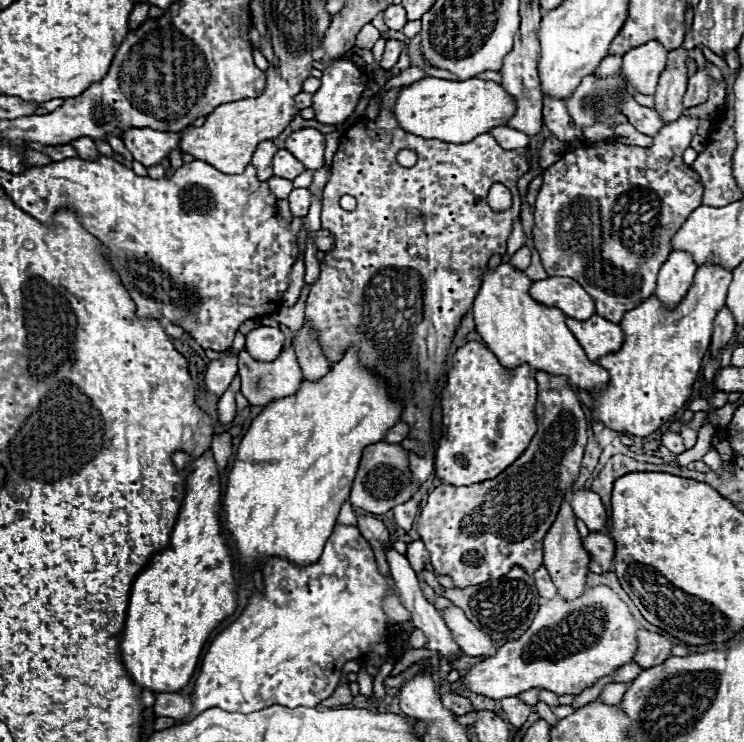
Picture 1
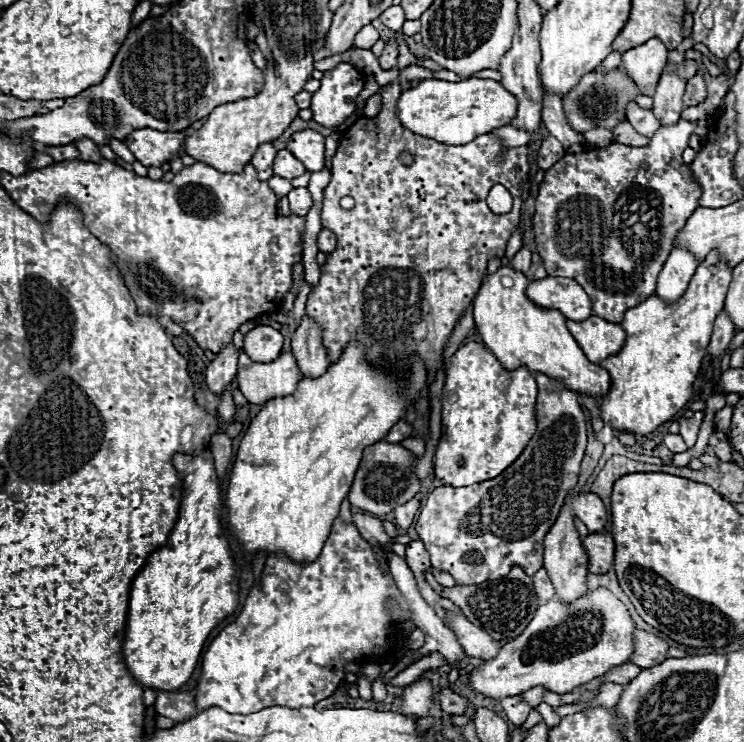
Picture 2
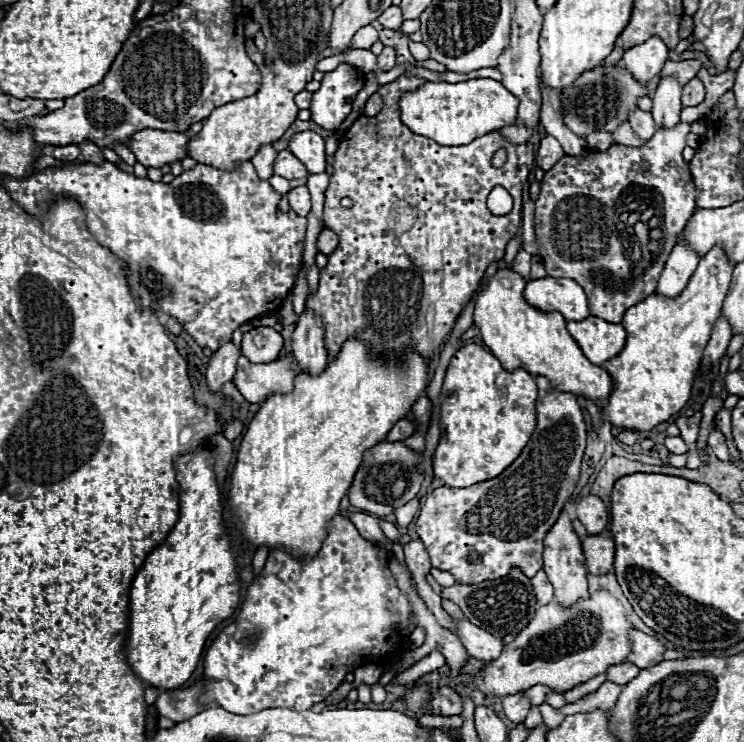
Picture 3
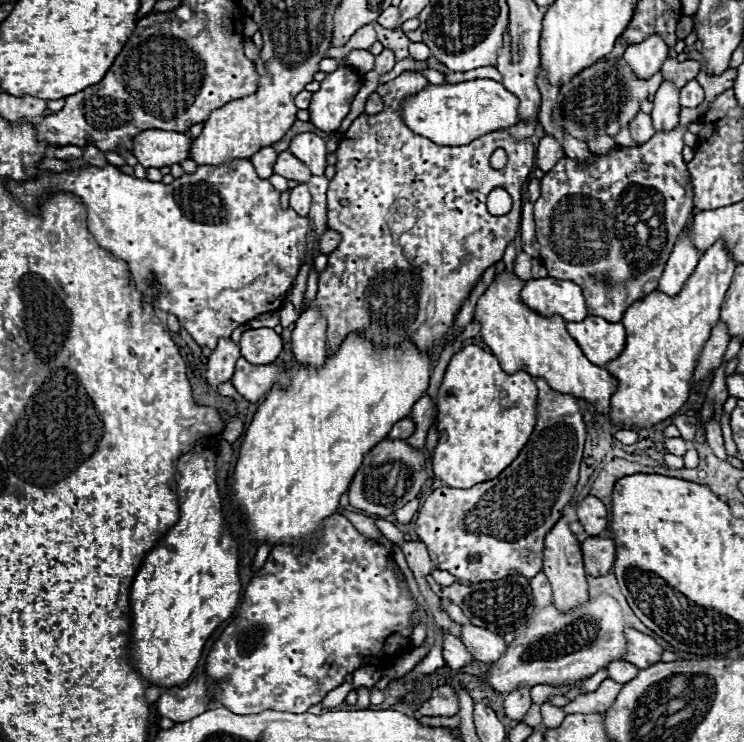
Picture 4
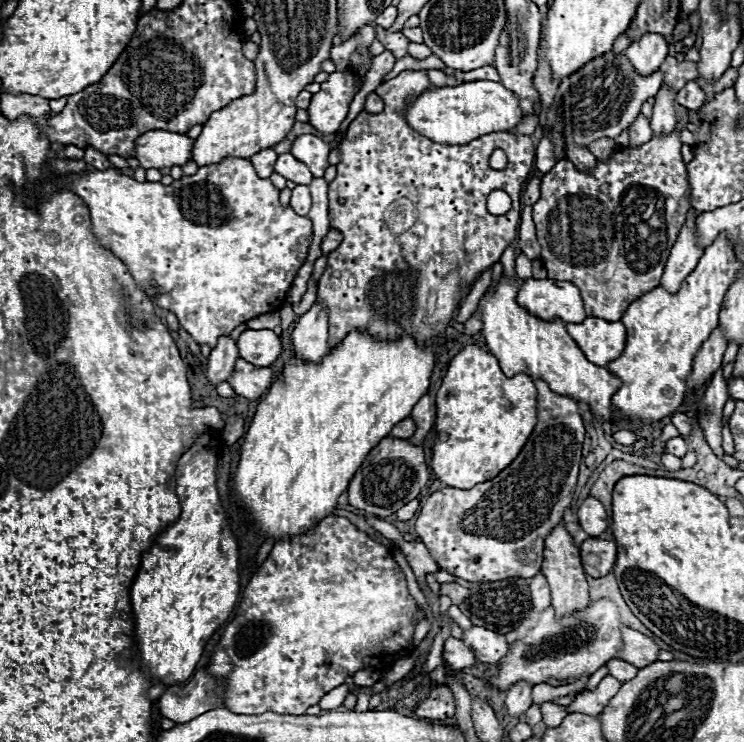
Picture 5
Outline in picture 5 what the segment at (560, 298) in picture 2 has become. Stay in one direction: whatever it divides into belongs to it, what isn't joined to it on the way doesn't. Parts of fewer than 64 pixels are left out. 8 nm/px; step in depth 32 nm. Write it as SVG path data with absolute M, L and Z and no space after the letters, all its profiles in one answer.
M528 278L520 286L516 302L540 320L558 318L566 324L578 324L586 318L580 290L572 282Z

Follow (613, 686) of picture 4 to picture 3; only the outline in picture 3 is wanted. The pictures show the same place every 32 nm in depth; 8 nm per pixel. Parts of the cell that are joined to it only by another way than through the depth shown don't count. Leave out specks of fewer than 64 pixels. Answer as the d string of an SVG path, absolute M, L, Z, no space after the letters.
M606 680L596 692L572 702L572 704L566 704L560 708L560 712L564 716L568 714L578 714L578 712L594 712L594 710L608 710L612 708L612 704L616 704L616 696L620 694L620 684L614 684L610 680Z

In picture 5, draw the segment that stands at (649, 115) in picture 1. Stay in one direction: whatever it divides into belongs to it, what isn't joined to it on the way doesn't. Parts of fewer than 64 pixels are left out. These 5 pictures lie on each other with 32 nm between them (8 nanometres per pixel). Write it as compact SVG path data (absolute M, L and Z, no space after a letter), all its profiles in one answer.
M640 114L634 120L634 128L628 130L628 146L630 148L638 148L640 144L646 144L652 138L652 130L650 130L650 122Z

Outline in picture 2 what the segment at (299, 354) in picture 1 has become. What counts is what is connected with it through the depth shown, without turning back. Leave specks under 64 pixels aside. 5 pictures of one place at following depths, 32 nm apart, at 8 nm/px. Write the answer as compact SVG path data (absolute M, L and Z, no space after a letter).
M308 316L302 318L300 326L292 336L292 354L298 362L300 372L308 378L322 376L330 366L326 350L322 346L322 330Z

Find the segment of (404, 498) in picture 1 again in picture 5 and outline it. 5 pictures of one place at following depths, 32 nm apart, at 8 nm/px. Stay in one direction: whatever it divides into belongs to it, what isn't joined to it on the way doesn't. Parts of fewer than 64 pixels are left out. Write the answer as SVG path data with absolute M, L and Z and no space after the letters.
M384 438L378 446L370 450L364 464L356 470L354 478L350 480L350 506L386 518L390 514L396 514L410 500L418 498L428 480L430 472L422 446L414 446L402 438Z

